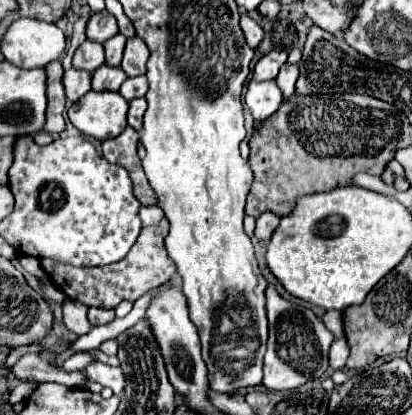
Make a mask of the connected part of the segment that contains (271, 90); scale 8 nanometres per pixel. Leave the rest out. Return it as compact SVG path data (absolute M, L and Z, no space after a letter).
M275 80L267 82L249 82L247 94L245 94L245 104L251 110L251 116L255 124L263 124L267 118L271 118L279 106L281 106L281 92L275 84Z

